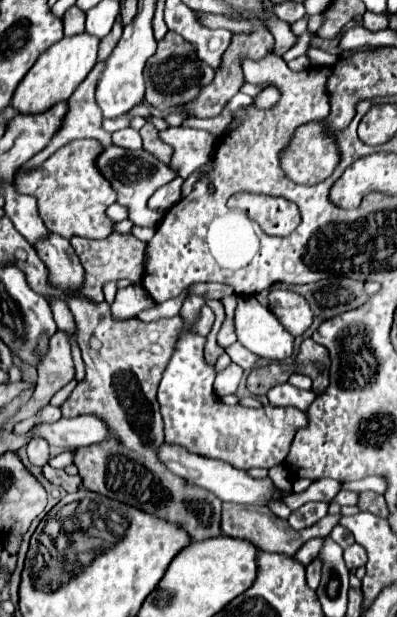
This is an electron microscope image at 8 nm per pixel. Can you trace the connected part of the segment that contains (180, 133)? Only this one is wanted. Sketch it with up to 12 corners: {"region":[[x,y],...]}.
{"region":[[186,126],[160,138],[174,148],[172,164],[182,178],[214,156],[218,138]]}

